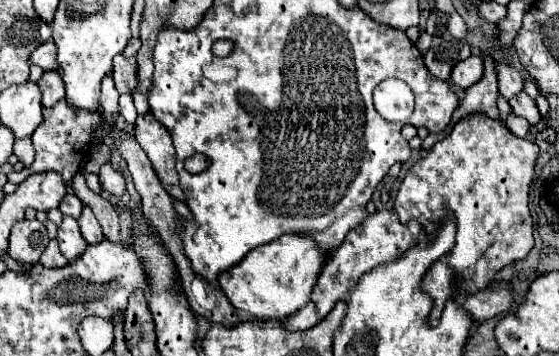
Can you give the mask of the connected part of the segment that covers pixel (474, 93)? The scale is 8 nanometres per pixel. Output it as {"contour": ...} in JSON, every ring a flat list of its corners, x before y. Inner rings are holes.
{"contour":[[483,52,485,58,485,74,483,78,473,84,471,88,467,88,465,98,461,100,461,116,473,114,473,112,485,112,489,114,489,118,499,118,499,110,497,110,497,76,495,76,495,56,491,56,489,52]]}

